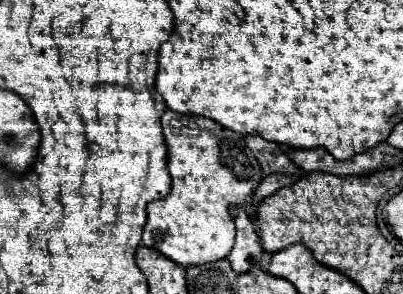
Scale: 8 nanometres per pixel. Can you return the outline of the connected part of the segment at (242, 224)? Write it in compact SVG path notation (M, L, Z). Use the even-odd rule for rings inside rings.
M230 206L230 214L236 222L236 242L228 256L234 272L246 272L252 264L260 262L262 246L258 242L258 234L248 218L244 206Z

